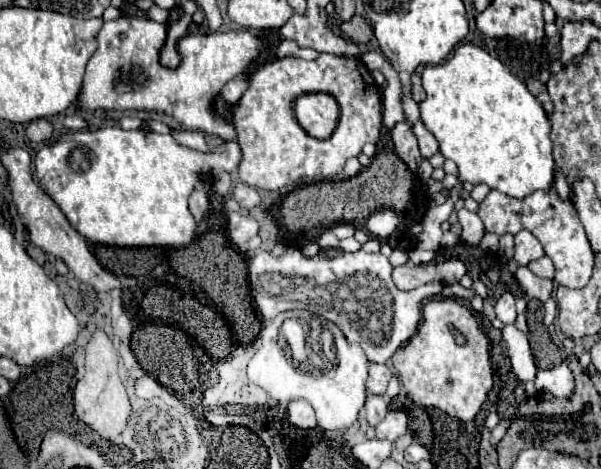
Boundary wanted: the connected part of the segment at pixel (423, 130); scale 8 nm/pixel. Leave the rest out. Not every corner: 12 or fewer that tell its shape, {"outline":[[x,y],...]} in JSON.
{"outline":[[421,123],[413,125],[425,159],[439,151],[435,135]]}

